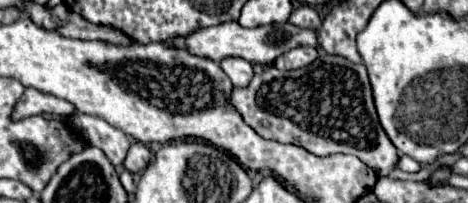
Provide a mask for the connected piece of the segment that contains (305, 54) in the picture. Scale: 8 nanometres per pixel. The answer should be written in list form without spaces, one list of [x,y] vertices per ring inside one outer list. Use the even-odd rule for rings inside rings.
[[[300,46],[300,48],[294,48],[290,52],[280,54],[274,60],[274,66],[278,70],[298,70],[298,68],[304,68],[310,62],[314,62],[316,56],[318,56],[316,54],[316,48],[312,48],[312,46]]]

